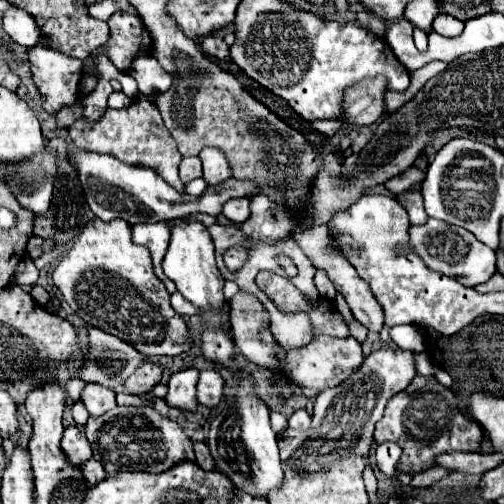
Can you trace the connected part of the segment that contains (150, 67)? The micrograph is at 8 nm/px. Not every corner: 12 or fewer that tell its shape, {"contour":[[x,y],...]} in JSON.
{"contour":[[150,55],[132,61],[128,73],[150,97],[172,85],[172,77]]}

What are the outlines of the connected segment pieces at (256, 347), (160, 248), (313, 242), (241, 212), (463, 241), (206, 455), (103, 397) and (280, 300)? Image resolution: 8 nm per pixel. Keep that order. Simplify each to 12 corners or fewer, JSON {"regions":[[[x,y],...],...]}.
{"regions":[[[256,297],[230,301],[232,339],[248,361],[316,391],[346,381],[364,361],[354,337],[320,335],[282,351],[262,333]],[[164,223],[134,225],[132,239],[148,247],[154,273],[168,293],[176,285],[162,271],[162,257],[170,239]],[[328,225],[292,237],[324,269],[356,321],[380,333],[384,311],[330,243]],[[232,199],[222,215],[244,223],[250,217],[248,199]],[[428,219],[408,227],[408,251],[464,287],[496,273],[470,231]],[[194,443],[196,463],[214,471],[216,463],[206,443]],[[86,383],[78,401],[90,415],[116,407],[116,395],[96,383]],[[262,271],[256,283],[282,313],[308,313],[286,277]]]}

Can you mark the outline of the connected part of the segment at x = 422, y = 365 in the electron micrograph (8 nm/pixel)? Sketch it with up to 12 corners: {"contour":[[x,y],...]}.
{"contour":[[424,353],[416,355],[418,375],[434,375],[434,365]]}

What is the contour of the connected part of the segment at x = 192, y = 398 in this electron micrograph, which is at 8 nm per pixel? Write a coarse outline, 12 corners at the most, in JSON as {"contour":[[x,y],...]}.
{"contour":[[198,369],[174,373],[166,405],[196,413]]}

